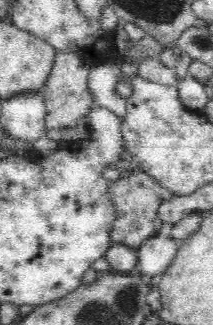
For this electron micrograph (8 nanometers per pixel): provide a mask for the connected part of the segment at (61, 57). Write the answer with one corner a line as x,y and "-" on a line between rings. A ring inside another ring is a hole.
57,52
55,61
45,82
43,89
43,98
45,98
45,108
47,115
45,117
45,131
51,129
61,129
74,127
77,125
77,119
87,116
93,107
95,107
94,97
88,89
89,67
76,53

